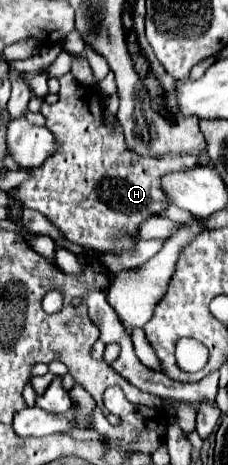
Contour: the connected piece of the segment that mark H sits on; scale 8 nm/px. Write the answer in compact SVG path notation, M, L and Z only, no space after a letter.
M64 73L58 77L60 81L60 101L56 105L42 105L40 113L46 117L46 127L56 137L58 149L52 157L48 157L42 167L30 171L30 179L20 185L20 199L30 209L40 211L54 227L62 231L62 235L70 241L80 245L84 251L94 253L116 253L116 251L128 251L136 245L136 233L140 225L152 217L160 215L168 209L170 203L166 203L166 193L162 193L162 177L174 171L186 171L190 167L210 165L210 157L206 151L200 153L166 153L160 157L140 157L134 155L126 147L126 139L122 135L120 123L106 123L106 117L102 113L102 97L94 89L82 87L72 73Z

